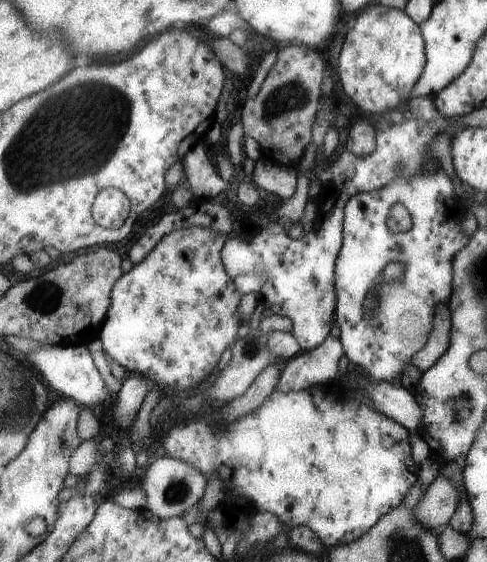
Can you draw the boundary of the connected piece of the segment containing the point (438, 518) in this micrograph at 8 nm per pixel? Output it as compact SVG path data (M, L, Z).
M439 475L414 508L417 510L417 519L423 526L430 530L443 530L457 515L460 499L464 495L471 503L471 496L465 481L463 482L464 491L454 481Z

